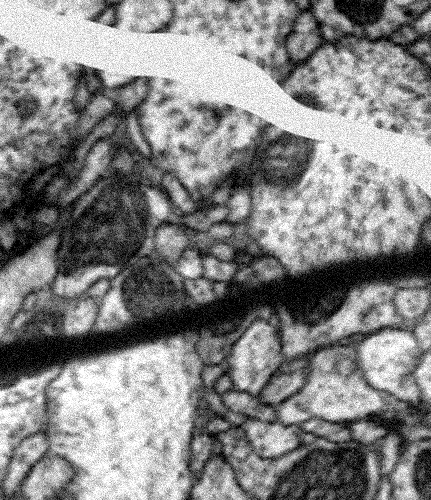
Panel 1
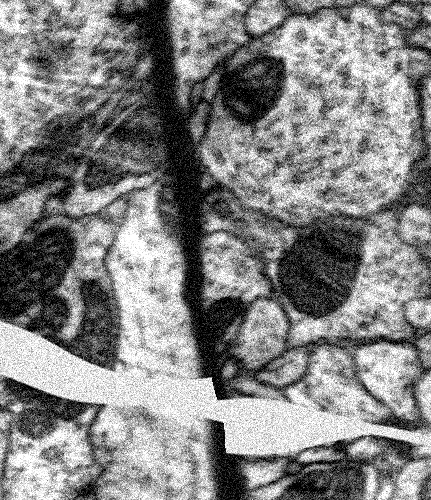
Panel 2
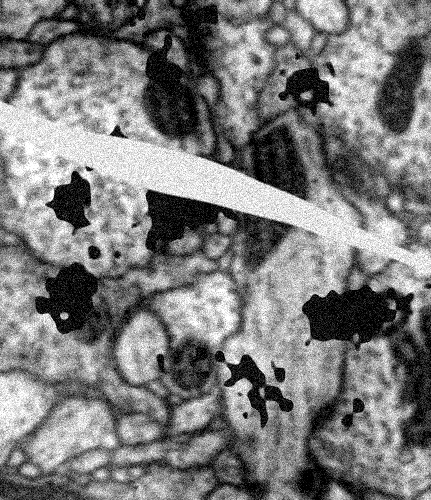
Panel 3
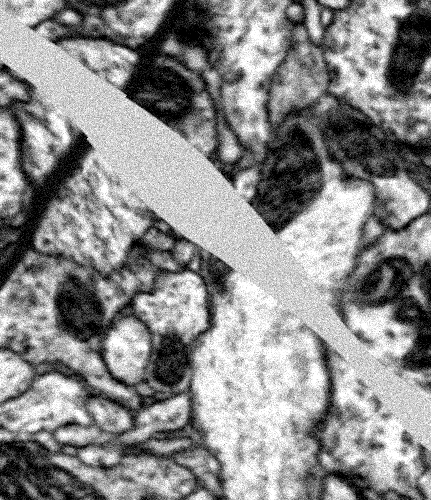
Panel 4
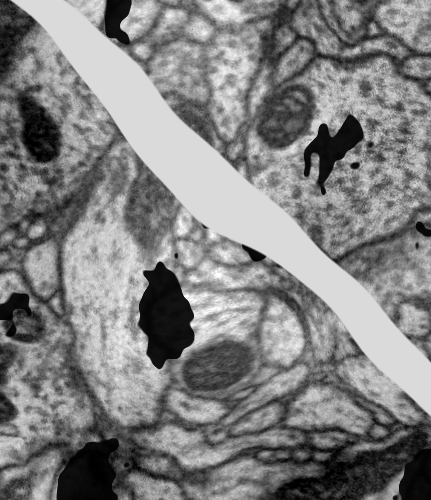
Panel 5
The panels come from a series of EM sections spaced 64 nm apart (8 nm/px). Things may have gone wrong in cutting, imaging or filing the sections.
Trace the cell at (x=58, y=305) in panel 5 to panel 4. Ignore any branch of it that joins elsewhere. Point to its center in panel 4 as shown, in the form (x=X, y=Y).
(x=372, y=233)

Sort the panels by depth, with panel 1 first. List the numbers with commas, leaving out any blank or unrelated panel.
1, 2, 4, 3, 5

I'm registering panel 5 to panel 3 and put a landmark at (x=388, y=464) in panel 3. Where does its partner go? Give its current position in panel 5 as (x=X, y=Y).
(x=25, y=438)

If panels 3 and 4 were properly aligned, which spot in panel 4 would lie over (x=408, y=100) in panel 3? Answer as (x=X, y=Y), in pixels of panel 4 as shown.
(x=411, y=80)

